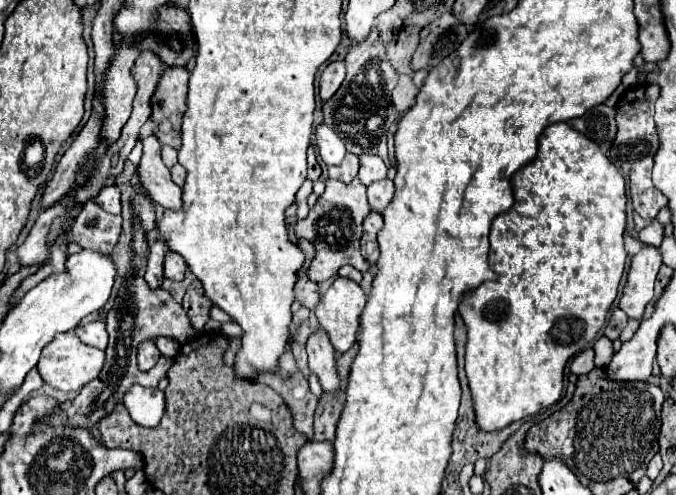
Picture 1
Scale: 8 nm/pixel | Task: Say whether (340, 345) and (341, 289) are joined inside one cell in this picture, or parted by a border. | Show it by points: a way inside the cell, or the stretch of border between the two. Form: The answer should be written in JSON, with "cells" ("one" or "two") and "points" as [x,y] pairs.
{"cells":"one","points":[[338,333]]}

